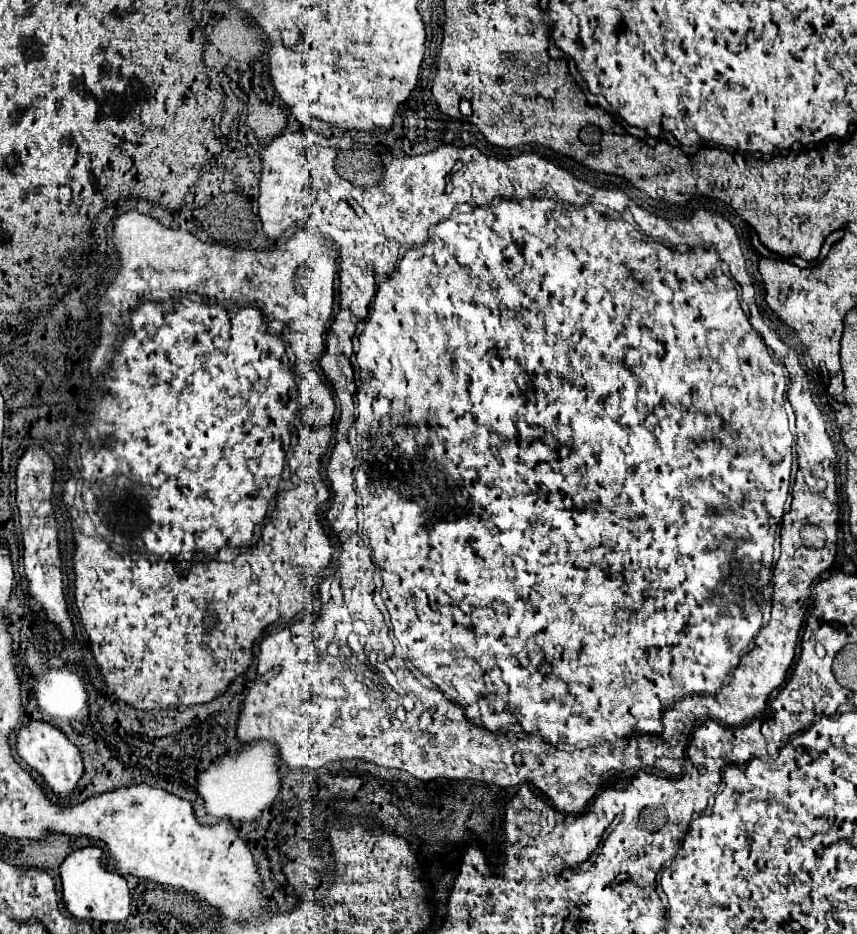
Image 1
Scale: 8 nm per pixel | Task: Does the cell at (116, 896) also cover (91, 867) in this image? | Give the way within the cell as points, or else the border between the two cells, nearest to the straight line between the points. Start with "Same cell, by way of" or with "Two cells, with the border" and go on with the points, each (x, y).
Same cell, by way of (104, 883)

